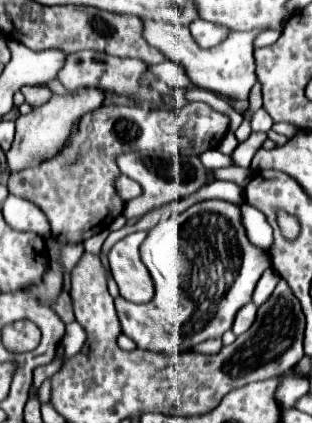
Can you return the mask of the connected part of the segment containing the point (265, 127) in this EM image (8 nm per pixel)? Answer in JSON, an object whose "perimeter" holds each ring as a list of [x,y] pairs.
{"perimeter":[[[263,108],[253,114],[253,120],[251,120],[253,132],[269,132],[271,126],[273,126],[273,118],[269,118],[269,114]]]}

